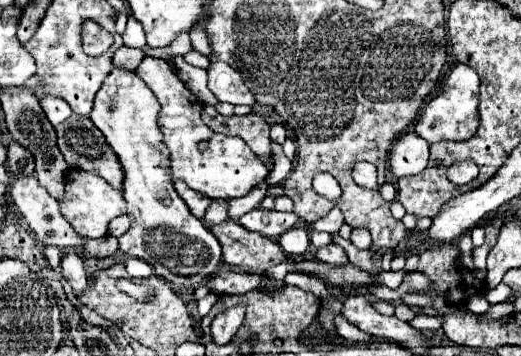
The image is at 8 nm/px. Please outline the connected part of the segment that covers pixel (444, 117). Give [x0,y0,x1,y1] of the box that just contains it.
[415,63,479,143]

